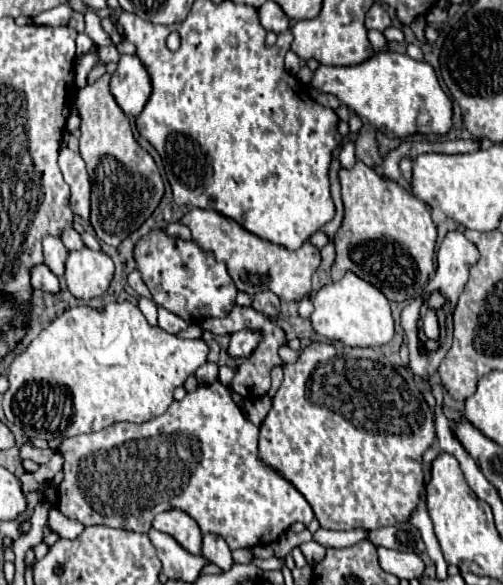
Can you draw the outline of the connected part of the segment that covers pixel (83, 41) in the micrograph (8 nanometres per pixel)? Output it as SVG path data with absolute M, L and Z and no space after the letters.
M79 33L75 41L77 41L77 59L75 61L79 61L81 55L85 55L85 53L89 53L93 49L93 41L87 37L87 33Z

